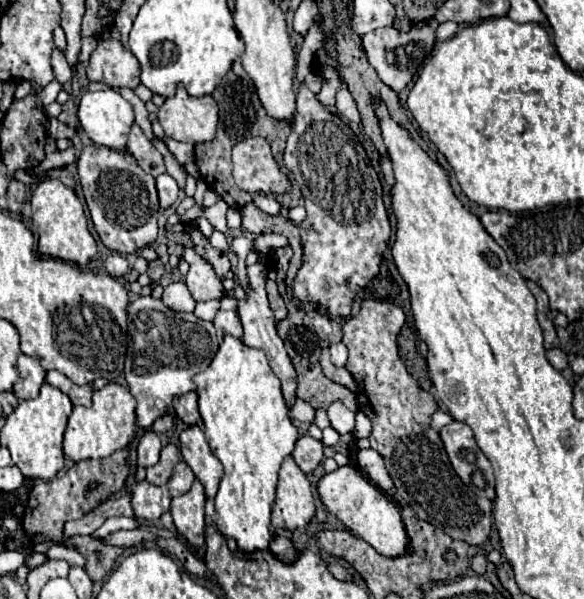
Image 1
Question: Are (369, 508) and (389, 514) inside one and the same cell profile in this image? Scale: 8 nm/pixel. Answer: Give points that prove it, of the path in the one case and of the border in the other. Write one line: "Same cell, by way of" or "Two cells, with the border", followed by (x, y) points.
Same cell, by way of (387, 513)

